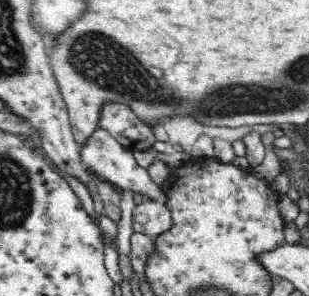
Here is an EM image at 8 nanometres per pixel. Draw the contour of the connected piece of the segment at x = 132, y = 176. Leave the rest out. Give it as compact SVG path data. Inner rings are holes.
M97 128L87 145L82 146L81 156L83 156L83 162L98 176L100 179L105 179L121 193L127 191L127 193L135 193L135 195L141 195L144 201L150 201L151 203L158 203L159 205L169 206L169 194L163 189L162 185L157 185L155 179L149 175L149 171L145 169L135 159L134 151L126 148L119 140L116 140L108 131L103 128Z

